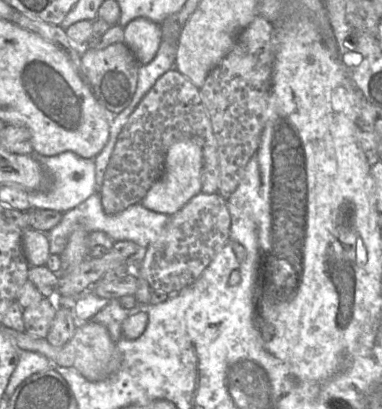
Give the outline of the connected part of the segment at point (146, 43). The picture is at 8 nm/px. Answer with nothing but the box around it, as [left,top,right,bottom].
[124,18,162,65]

